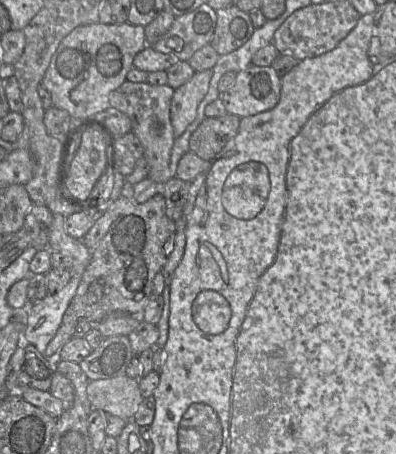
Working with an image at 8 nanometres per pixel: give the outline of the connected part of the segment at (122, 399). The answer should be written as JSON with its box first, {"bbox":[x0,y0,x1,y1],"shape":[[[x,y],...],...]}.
{"bbox":[87,375,143,420],"shape":[[[126,375],[89,381],[87,395],[92,409],[132,420],[143,401],[139,379]]]}

